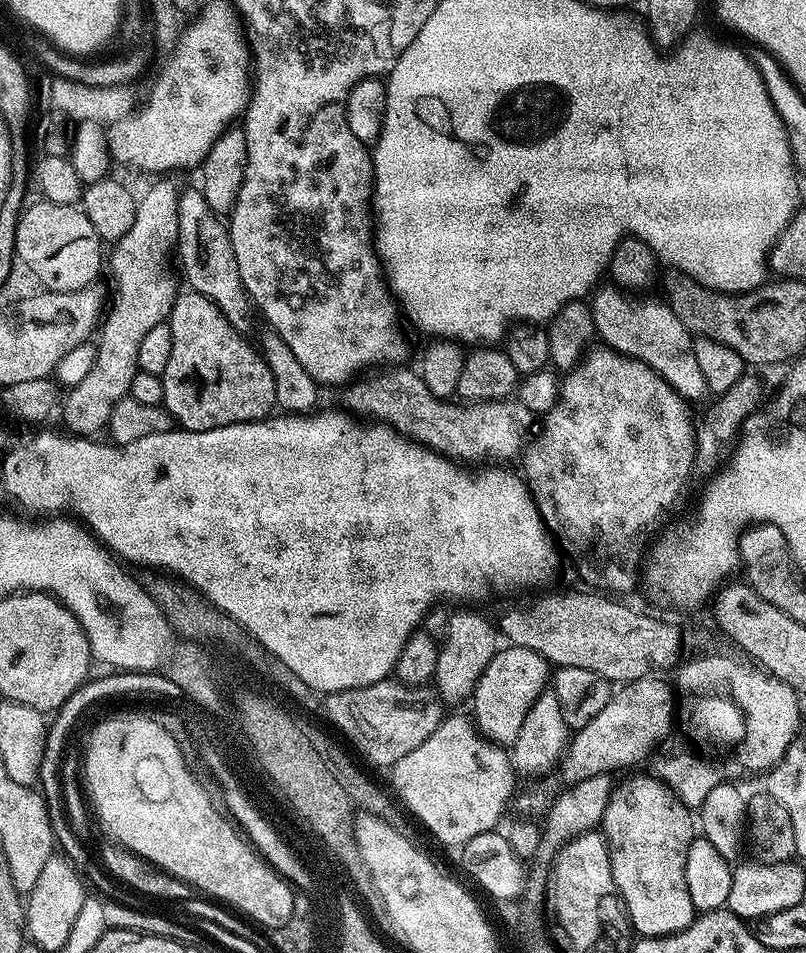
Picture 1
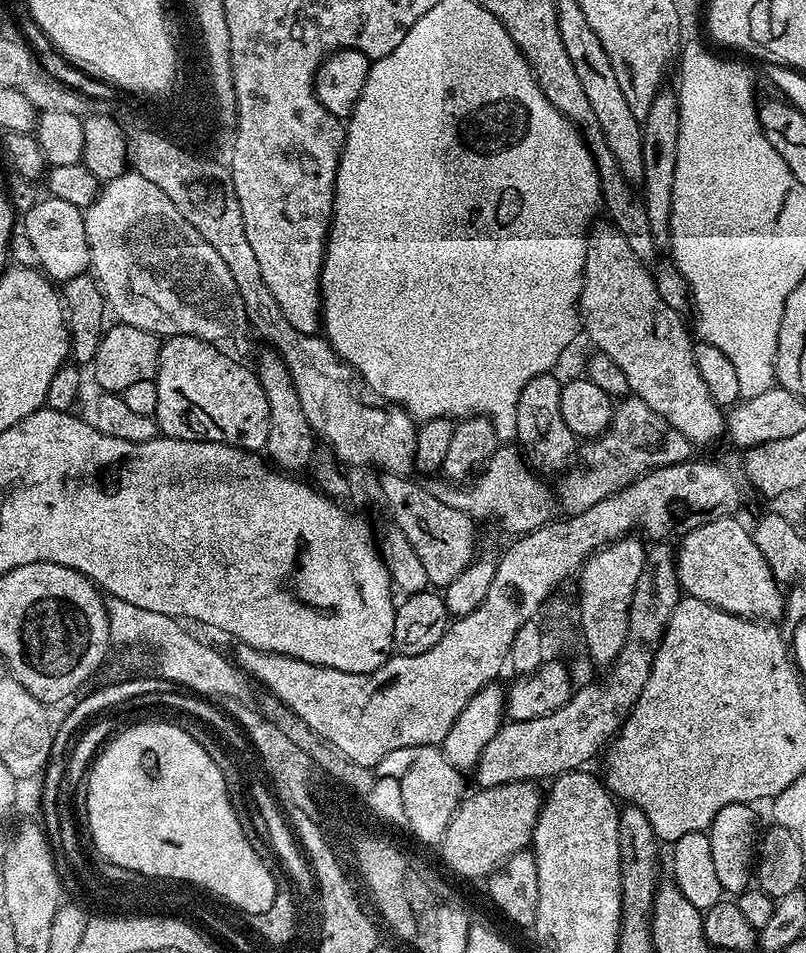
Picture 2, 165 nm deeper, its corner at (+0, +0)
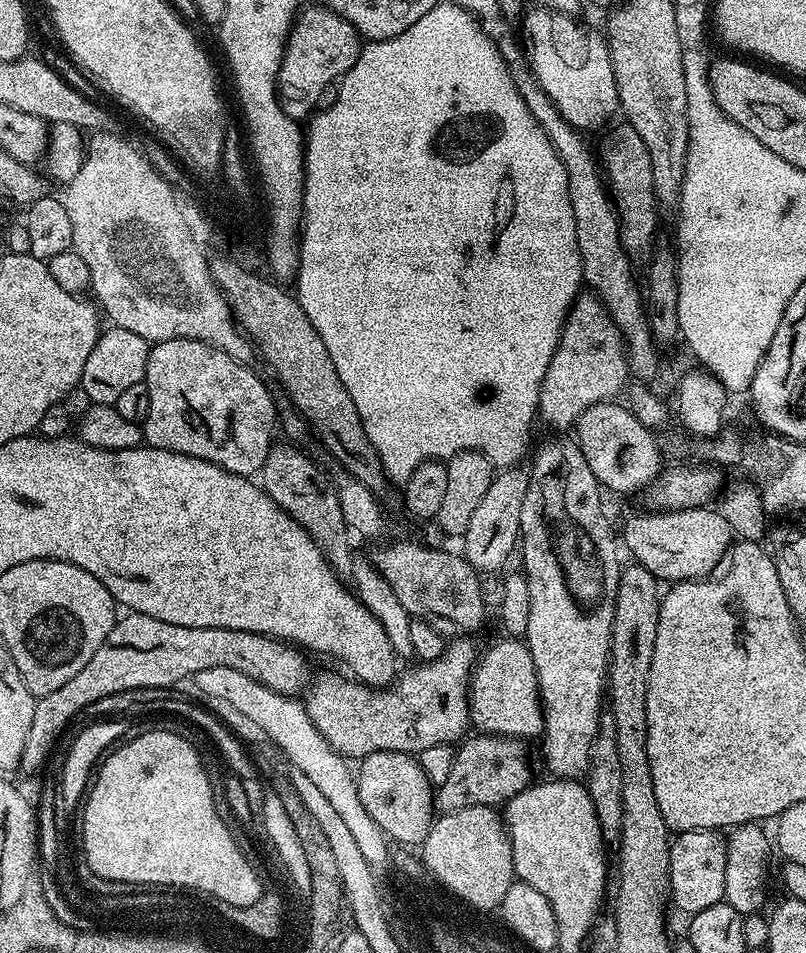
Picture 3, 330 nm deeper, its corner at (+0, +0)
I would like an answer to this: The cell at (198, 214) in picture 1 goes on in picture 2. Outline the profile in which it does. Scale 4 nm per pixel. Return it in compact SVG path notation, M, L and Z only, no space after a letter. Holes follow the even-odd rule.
M275 350L267 351L257 358L254 368L270 406L270 434L266 434L263 451L277 469L288 474L300 474L300 471L303 473L307 469L311 452L318 446L318 442L312 438L312 423L308 421L306 414L302 414L302 402L298 399L298 390L294 390L294 378L290 378L286 362Z

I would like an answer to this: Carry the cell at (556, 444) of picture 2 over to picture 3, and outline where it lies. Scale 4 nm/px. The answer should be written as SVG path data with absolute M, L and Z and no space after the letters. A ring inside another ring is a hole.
M552 434L549 440L544 440L540 444L540 449L536 452L536 457L533 458L532 464L530 463L530 479L526 486L526 494L522 498L522 514L520 515L520 539L518 541L519 547L524 547L524 565L522 565L522 571L525 576L528 577L528 589L530 590L530 622L528 623L528 630L526 633L526 643L530 654L534 658L534 670L538 674L538 684L540 686L540 701L544 709L544 730L539 737L538 743L540 743L540 752L544 755L544 764L549 768L551 775L556 778L563 778L565 780L574 780L583 777L588 771L588 763L592 761L592 747L596 741L596 735L600 729L600 713L606 704L606 681L608 678L608 661L612 655L612 627L614 626L614 610L616 609L616 595L618 594L618 586L620 585L620 570L622 567L622 561L620 561L620 552L622 556L622 548L618 543L618 536L612 533L612 524L608 521L608 516L604 513L604 504L600 501L600 495L602 495L602 489L600 483L594 478L594 474L590 470L590 466L586 466L586 458L582 454L580 445L576 443L575 439L568 434Z

